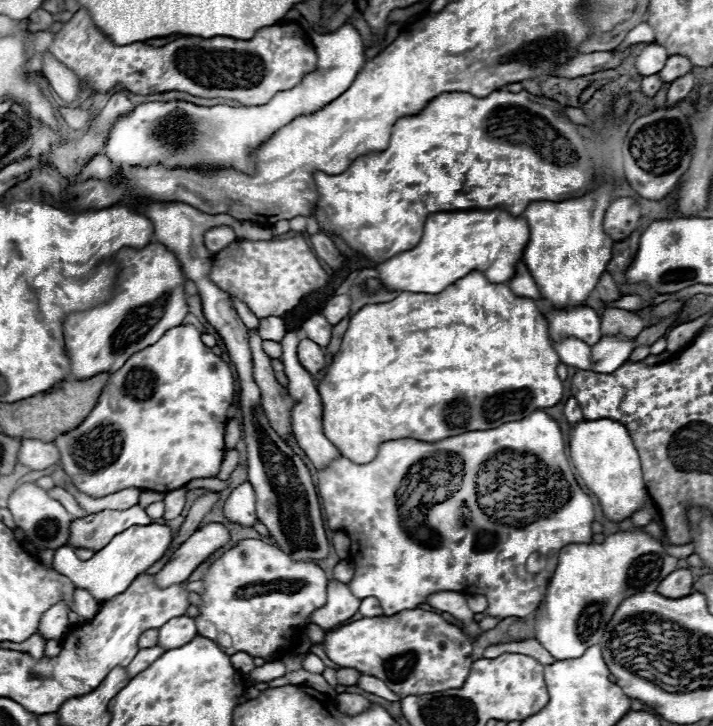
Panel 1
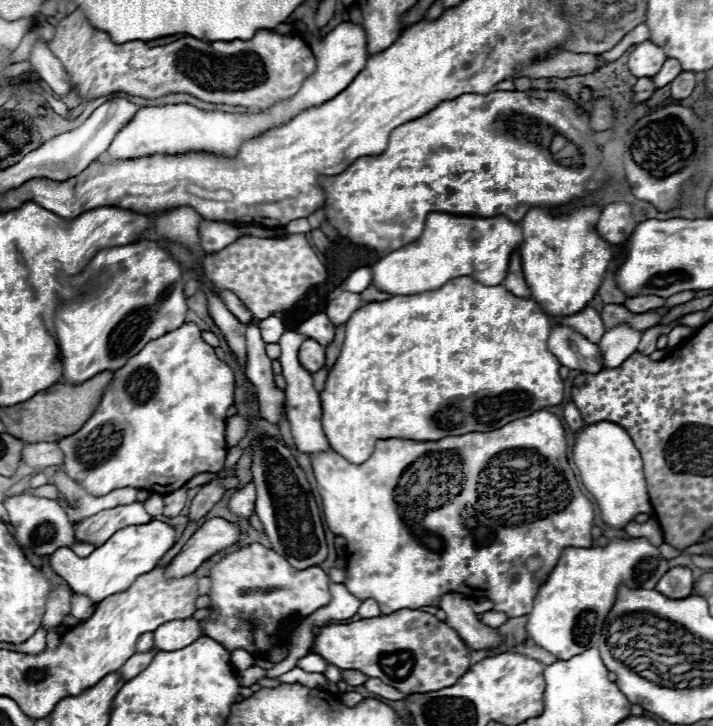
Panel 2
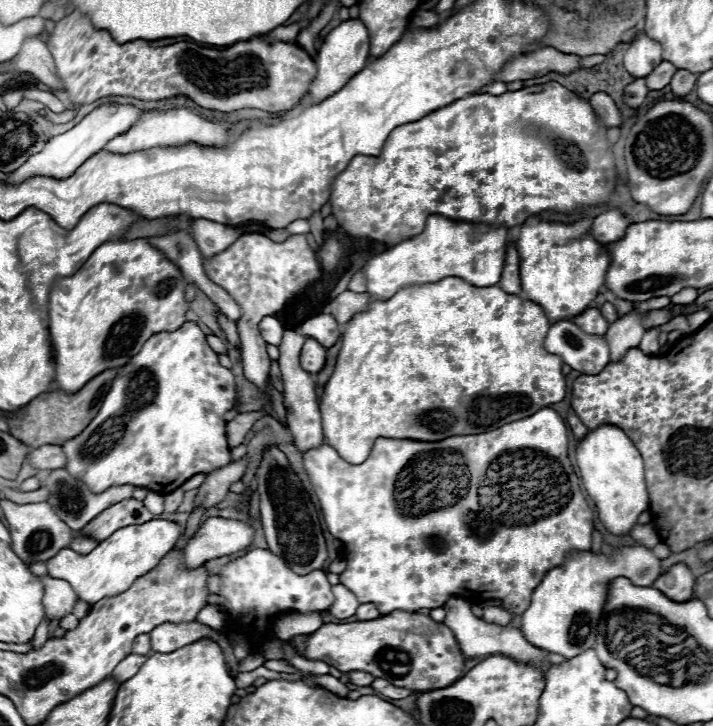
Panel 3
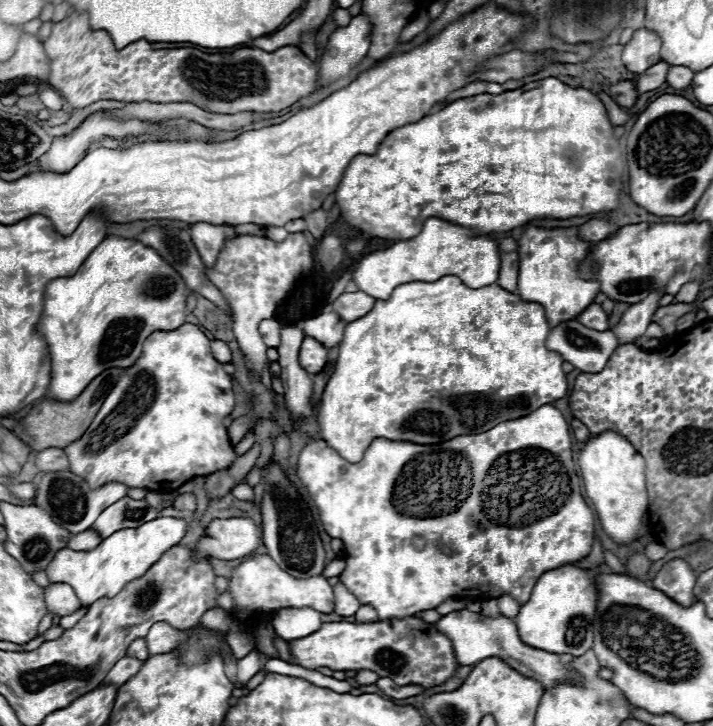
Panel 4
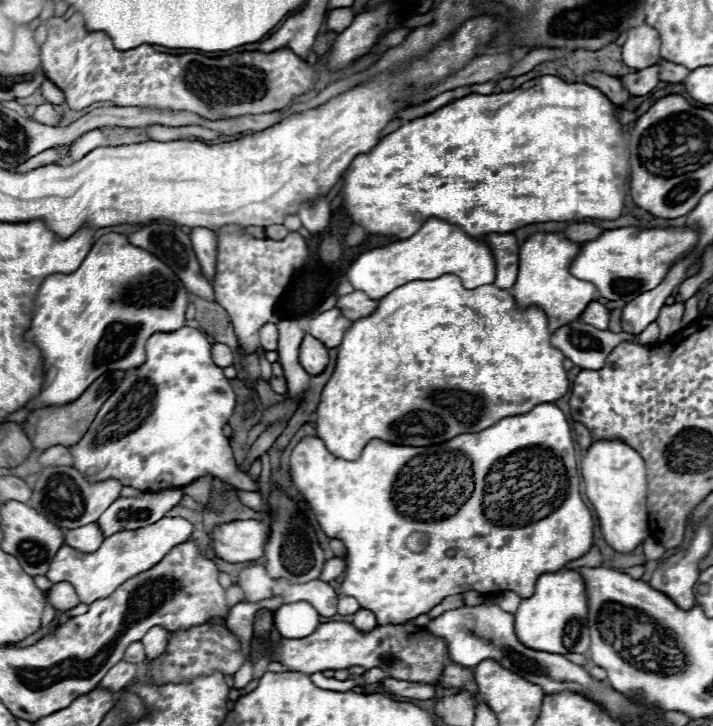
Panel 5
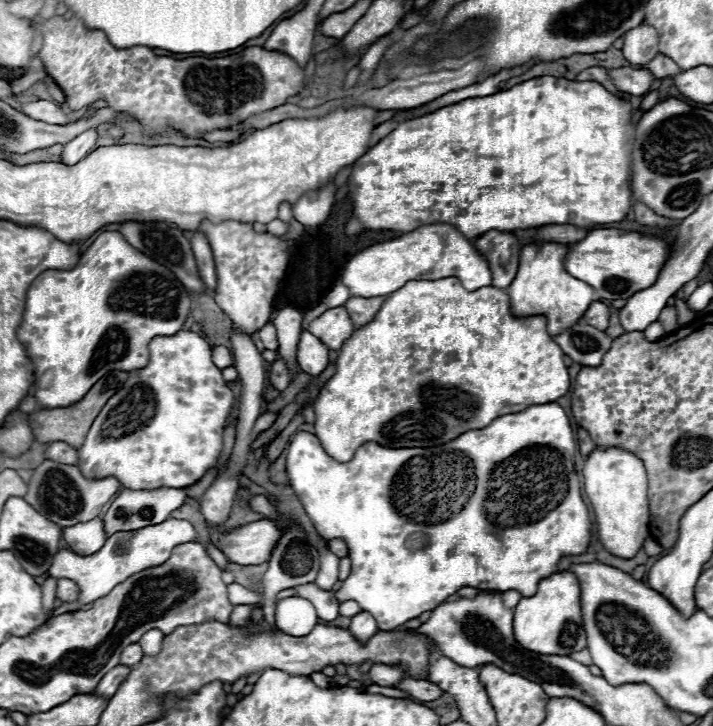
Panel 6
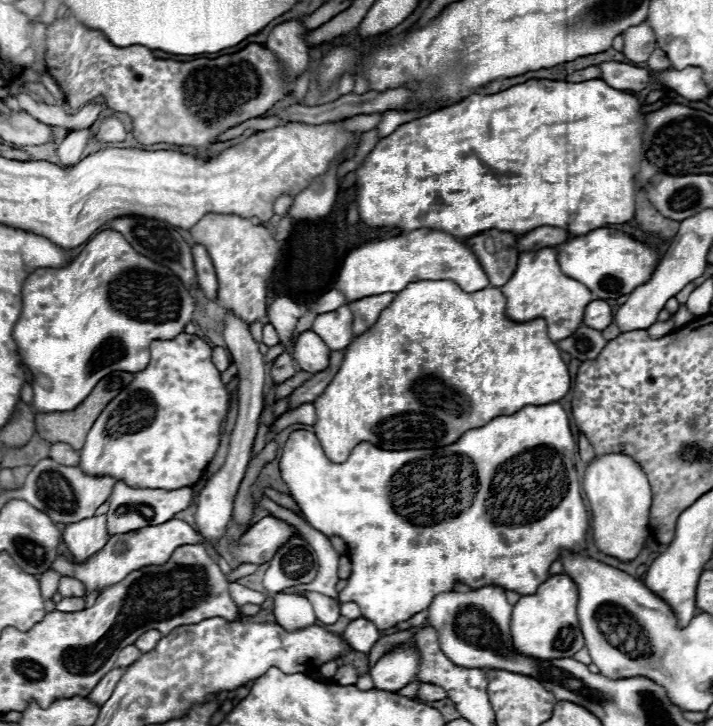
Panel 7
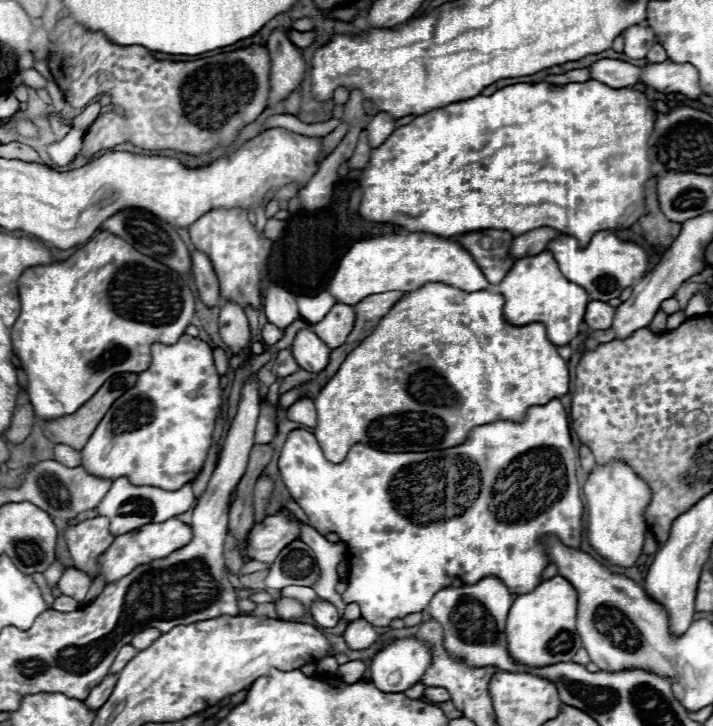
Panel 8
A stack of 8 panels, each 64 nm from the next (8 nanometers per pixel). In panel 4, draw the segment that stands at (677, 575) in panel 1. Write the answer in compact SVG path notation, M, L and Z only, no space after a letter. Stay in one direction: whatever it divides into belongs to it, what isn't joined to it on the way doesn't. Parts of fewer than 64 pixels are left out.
M672 560L668 562L652 580L652 586L656 590L662 590L668 598L672 598L674 602L682 604L682 606L690 606L694 602L694 588L696 582L696 572L688 566L686 560Z

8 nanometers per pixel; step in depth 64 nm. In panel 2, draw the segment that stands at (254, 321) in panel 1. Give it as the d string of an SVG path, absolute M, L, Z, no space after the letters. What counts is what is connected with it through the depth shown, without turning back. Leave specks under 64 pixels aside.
M216 290L216 292L224 298L226 306L230 308L230 312L234 312L234 316L238 316L238 320L242 320L244 324L252 324L252 322L254 322L254 318L252 318L252 314L248 312L248 308L246 308L232 292L228 292L228 290Z

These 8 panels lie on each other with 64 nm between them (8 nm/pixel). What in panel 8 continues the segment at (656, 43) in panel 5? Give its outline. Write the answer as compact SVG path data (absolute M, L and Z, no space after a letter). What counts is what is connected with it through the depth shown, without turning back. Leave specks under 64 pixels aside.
M636 24L636 26L630 26L624 30L624 54L632 60L642 60L646 58L646 54L650 52L650 48L656 44L656 36L654 32L644 26L644 24Z

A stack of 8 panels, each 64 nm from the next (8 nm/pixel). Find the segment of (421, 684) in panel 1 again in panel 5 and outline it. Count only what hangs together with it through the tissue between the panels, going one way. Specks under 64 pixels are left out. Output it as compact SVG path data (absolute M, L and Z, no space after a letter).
M326 622L326 624L320 624L306 638L300 638L300 640L282 638L282 644L278 650L266 644L262 652L272 662L282 662L302 674L342 670L342 668L348 670L352 666L360 666L366 670L380 668L384 670L386 676L394 680L424 682L424 684L438 684L438 678L442 676L444 668L452 662L448 656L446 642L430 634L426 628L416 626L412 622L376 626L370 632L362 632L354 624L348 624L348 622Z

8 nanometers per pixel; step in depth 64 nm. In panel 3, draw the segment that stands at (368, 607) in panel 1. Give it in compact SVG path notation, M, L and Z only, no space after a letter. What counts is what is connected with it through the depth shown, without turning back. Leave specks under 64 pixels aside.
M366 602L366 604L360 604L356 616L358 616L358 620L374 620L380 616L380 612L372 602Z

